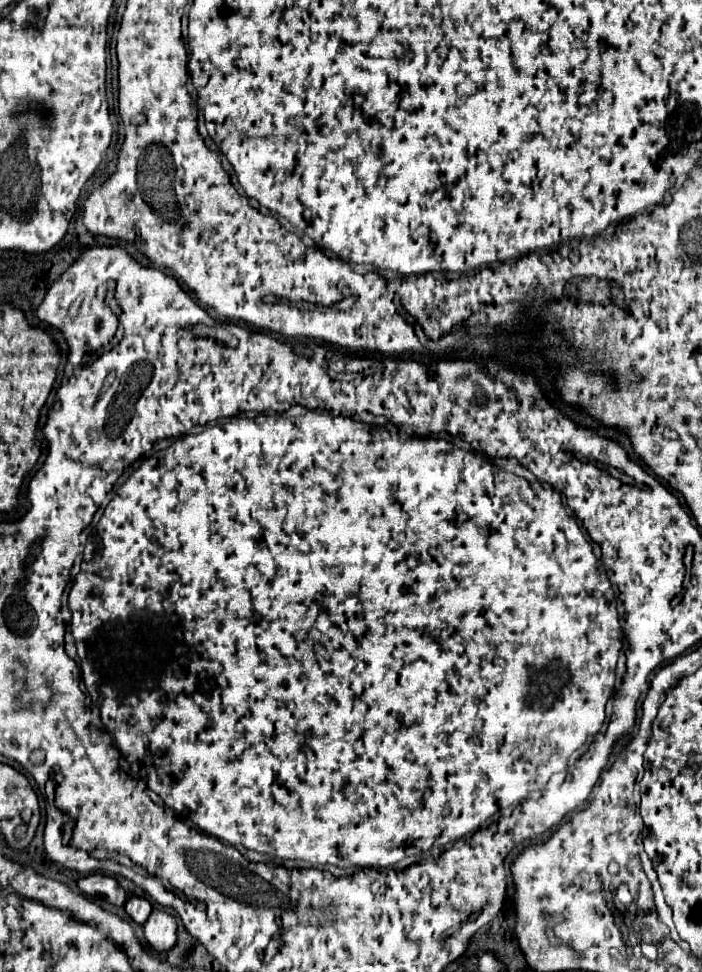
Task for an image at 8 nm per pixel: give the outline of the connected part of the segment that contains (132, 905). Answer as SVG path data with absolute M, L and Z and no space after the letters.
M131 897L131 899L125 903L125 911L127 911L129 917L131 917L135 923L139 923L139 925L143 925L143 923L147 921L151 909L153 909L151 903L149 903L147 899L143 899L143 897Z

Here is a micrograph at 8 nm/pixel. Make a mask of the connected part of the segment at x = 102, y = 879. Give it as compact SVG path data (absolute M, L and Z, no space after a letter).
M101 873L87 875L87 877L79 879L77 885L79 885L79 889L83 893L87 893L87 895L99 895L105 901L109 901L111 905L117 905L117 907L121 907L127 901L125 889L111 875L101 875Z

